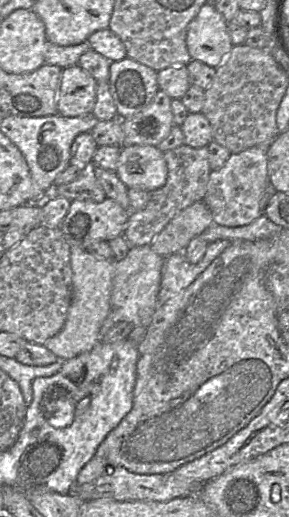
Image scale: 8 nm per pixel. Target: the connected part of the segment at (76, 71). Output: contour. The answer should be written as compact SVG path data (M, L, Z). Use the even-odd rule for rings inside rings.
M79 65L62 70L57 112L64 117L92 115L96 102L96 80Z

